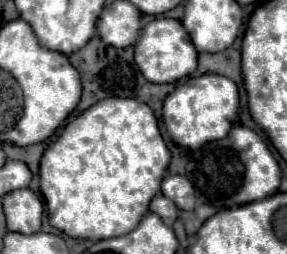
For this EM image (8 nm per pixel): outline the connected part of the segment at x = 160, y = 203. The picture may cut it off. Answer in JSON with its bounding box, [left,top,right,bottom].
[149,195,179,227]

